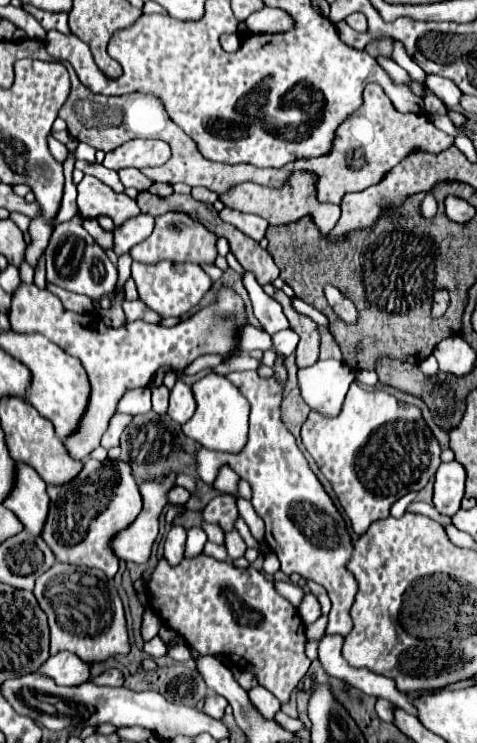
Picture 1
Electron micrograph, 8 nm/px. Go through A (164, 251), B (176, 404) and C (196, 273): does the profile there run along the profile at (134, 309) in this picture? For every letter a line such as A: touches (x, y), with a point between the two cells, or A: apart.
A: apart
B: apart
C: touches (150, 307)

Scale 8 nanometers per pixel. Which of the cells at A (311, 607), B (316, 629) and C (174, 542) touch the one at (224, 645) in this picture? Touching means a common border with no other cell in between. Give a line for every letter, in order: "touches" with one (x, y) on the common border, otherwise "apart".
A: touches (300, 616)
B: touches (304, 632)
C: touches (172, 564)

